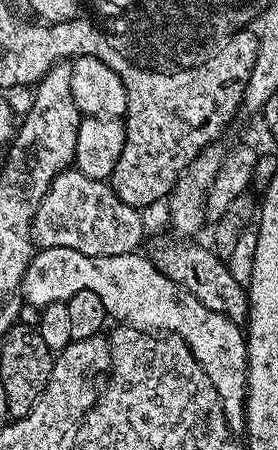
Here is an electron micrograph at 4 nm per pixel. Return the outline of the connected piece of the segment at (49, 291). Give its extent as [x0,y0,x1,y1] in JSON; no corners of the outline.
[22,248,247,433]

